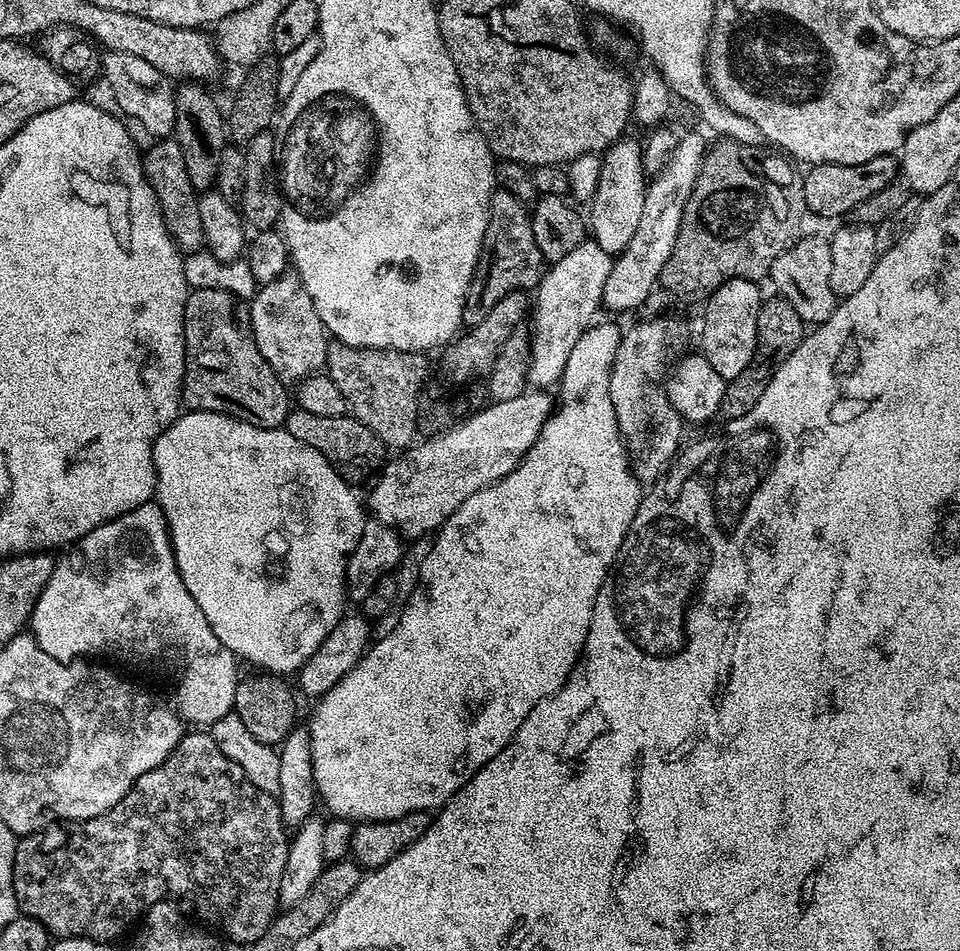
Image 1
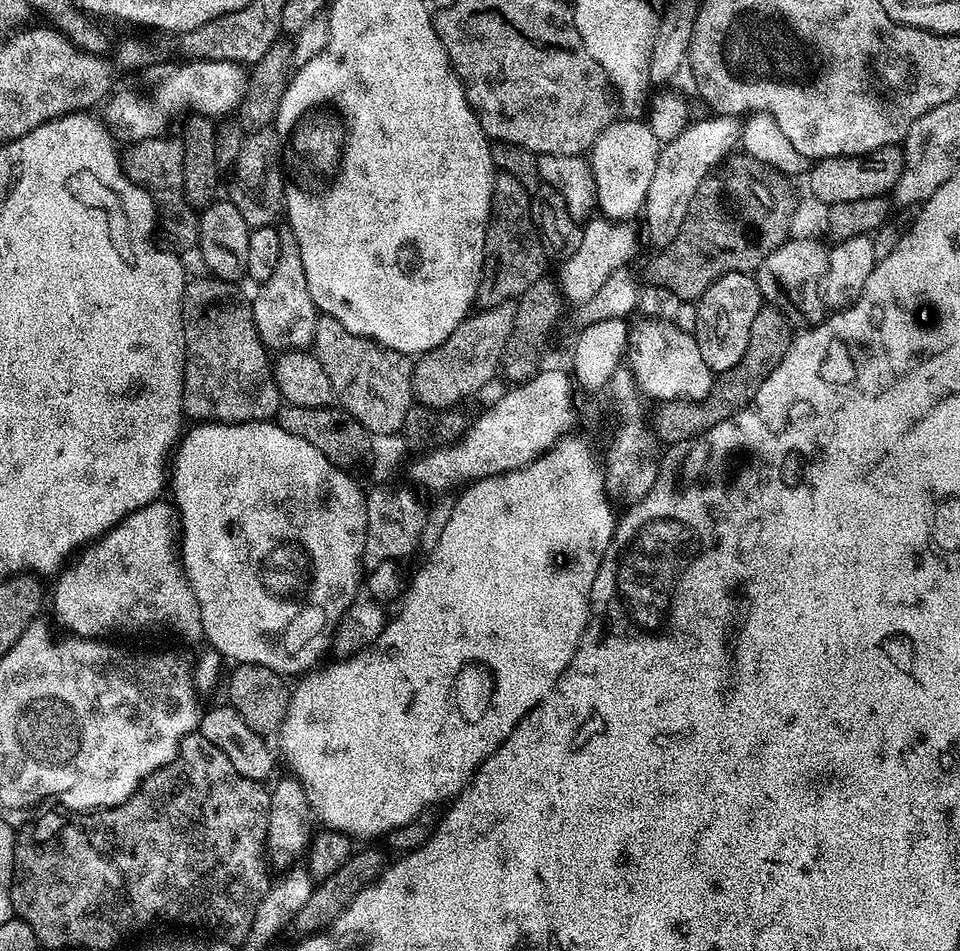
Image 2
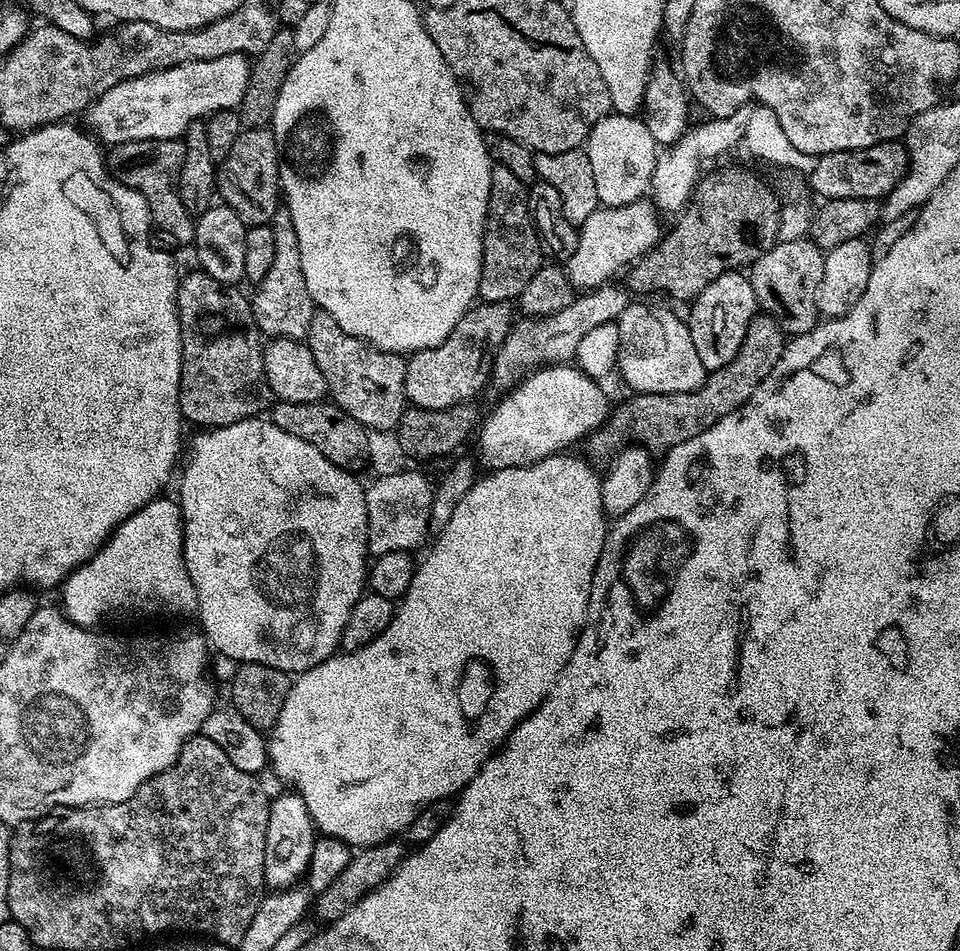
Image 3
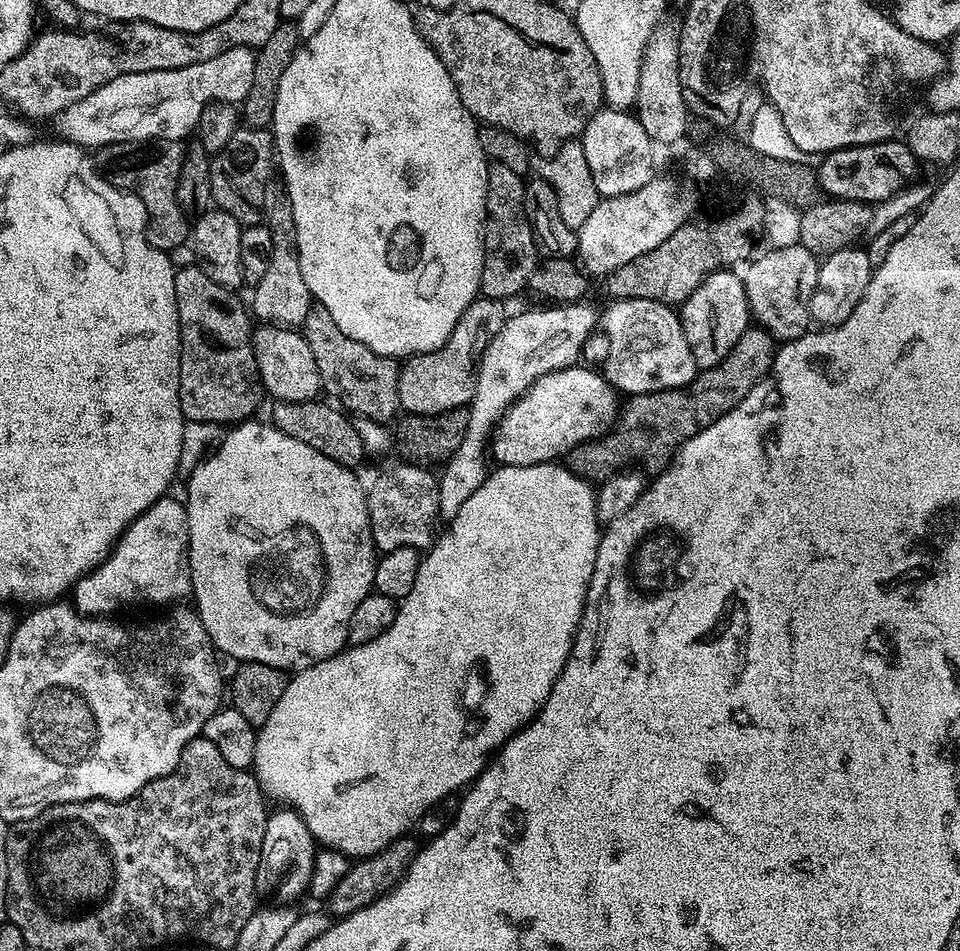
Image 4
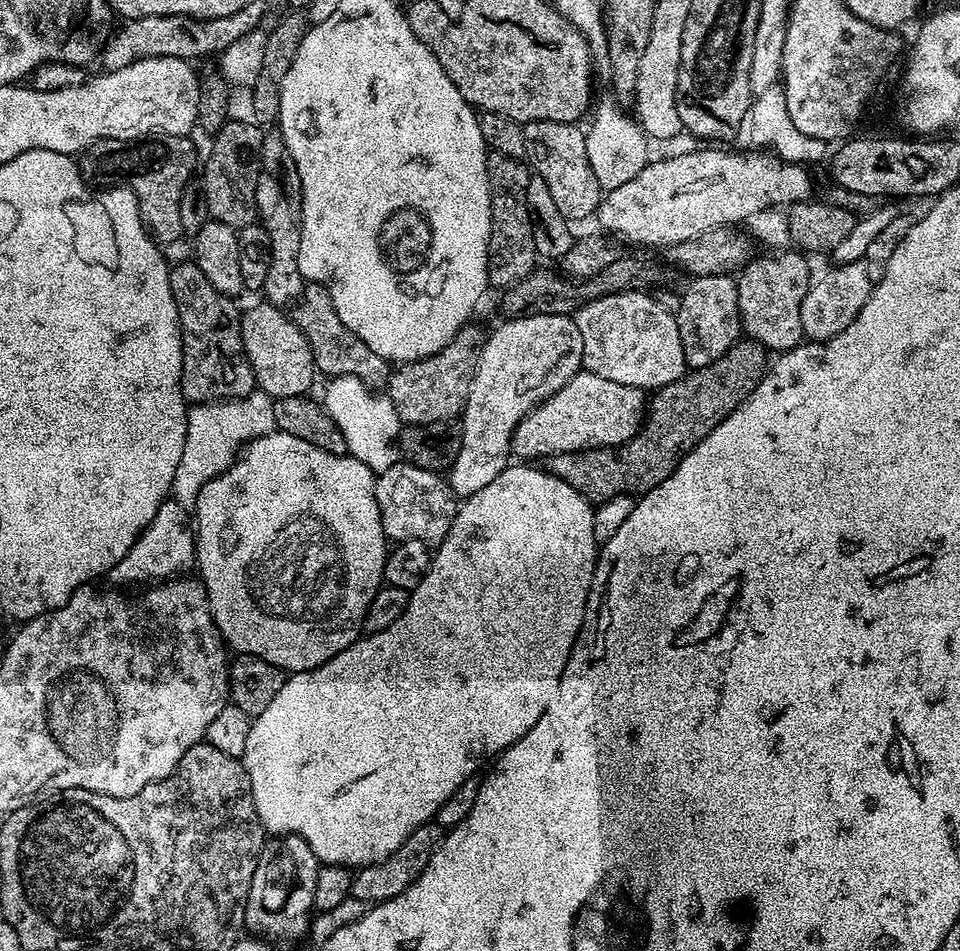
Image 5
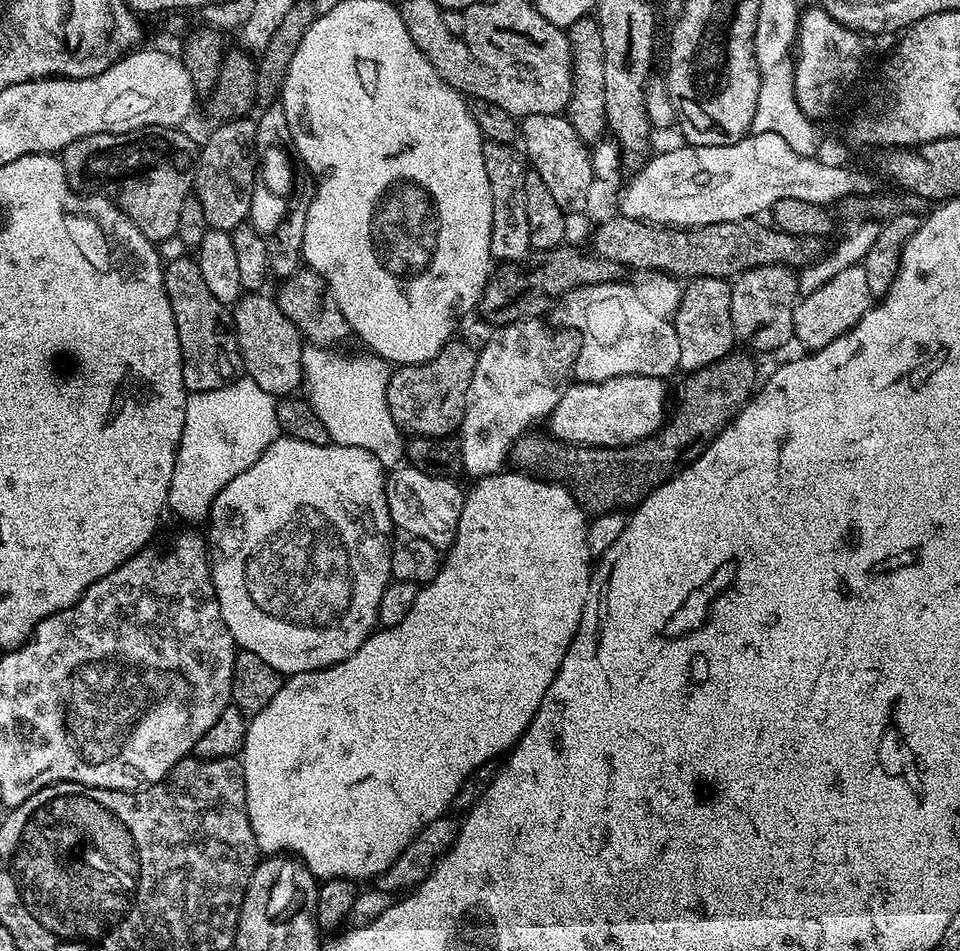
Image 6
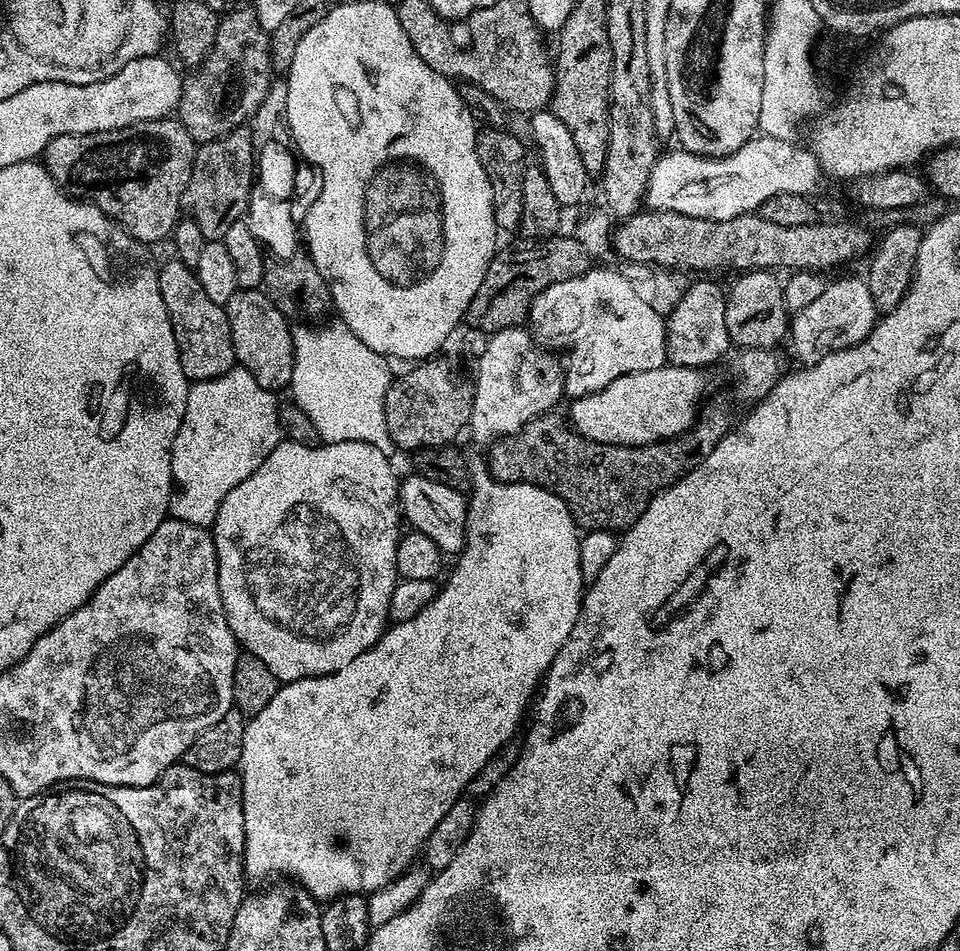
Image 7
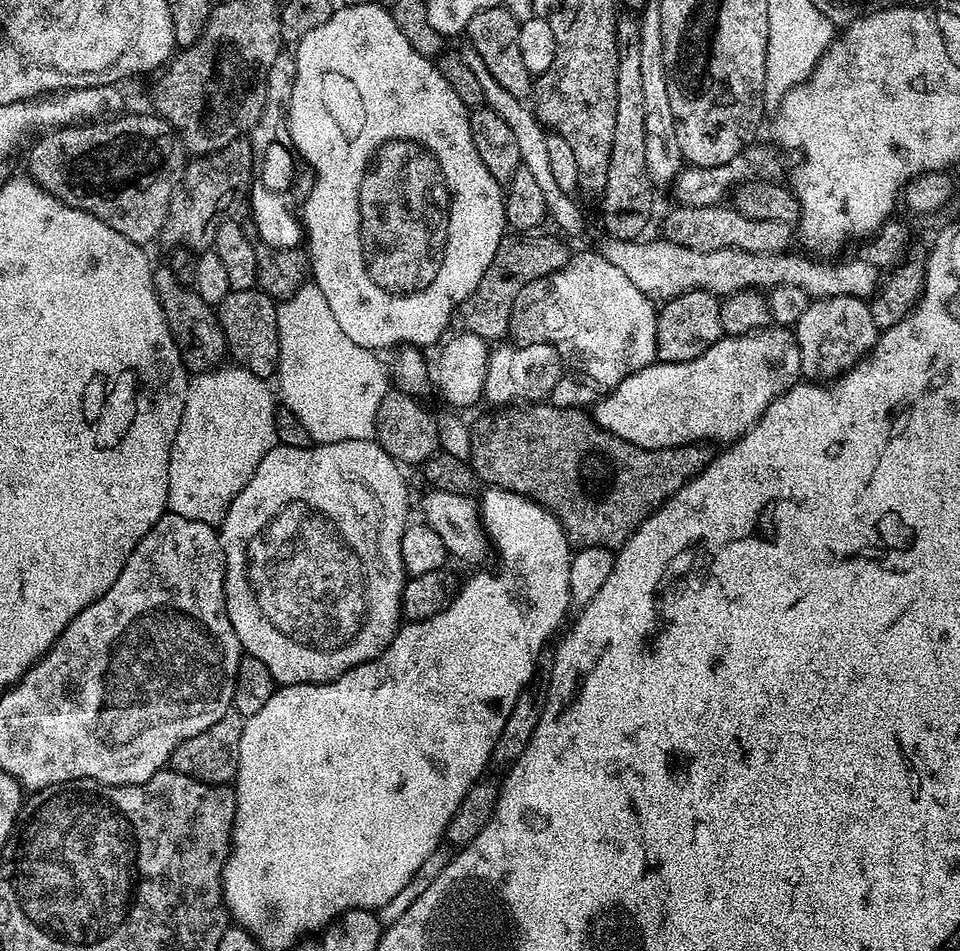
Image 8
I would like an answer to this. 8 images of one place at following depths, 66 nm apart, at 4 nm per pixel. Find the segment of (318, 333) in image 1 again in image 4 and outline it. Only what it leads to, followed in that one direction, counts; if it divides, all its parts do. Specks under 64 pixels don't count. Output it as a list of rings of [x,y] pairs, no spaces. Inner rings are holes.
[[[281,206],[271,212],[272,209],[267,213],[266,223],[270,238],[274,238],[274,250],[270,253],[270,267],[266,269],[262,282],[258,282],[251,289],[250,308],[257,321],[281,326],[300,326],[313,311],[314,301],[306,282],[302,279],[302,266],[298,262],[294,214],[287,206]]]

